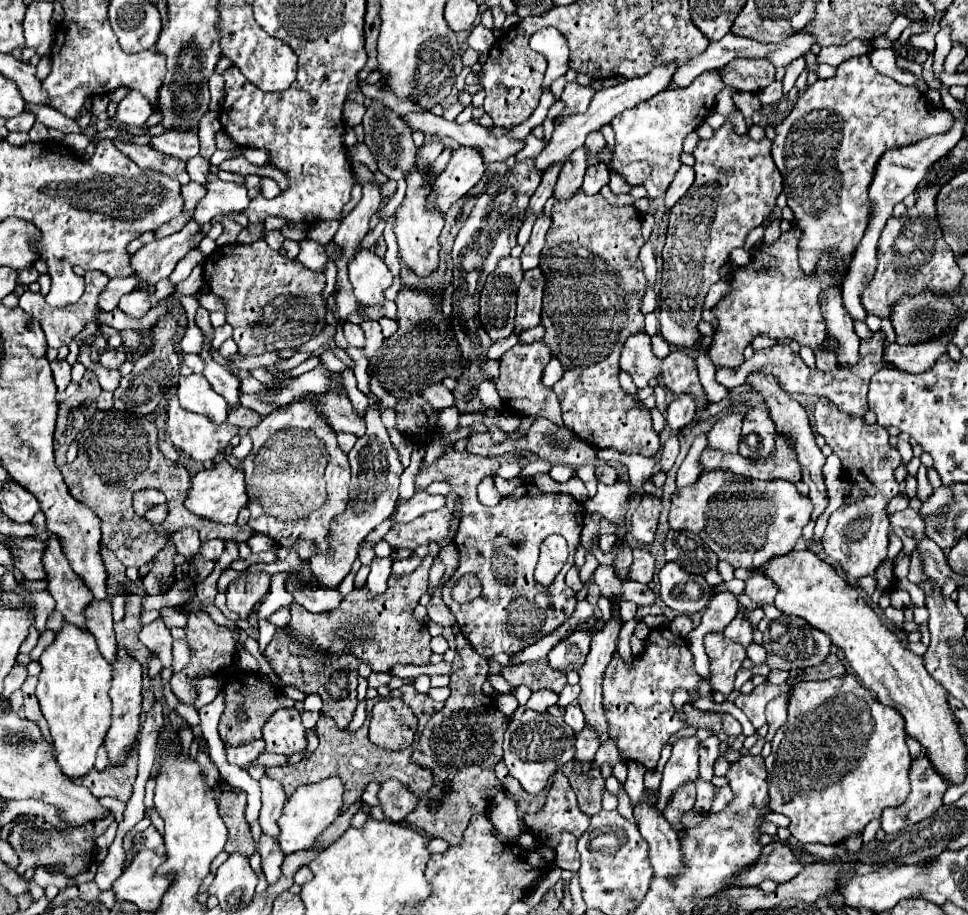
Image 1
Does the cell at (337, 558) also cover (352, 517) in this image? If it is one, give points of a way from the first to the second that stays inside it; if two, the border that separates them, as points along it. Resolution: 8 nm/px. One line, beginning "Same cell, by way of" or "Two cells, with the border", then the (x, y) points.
Same cell, by way of (345, 549)

